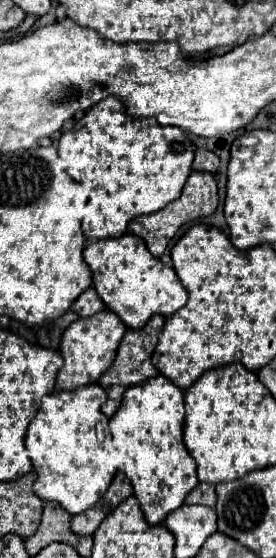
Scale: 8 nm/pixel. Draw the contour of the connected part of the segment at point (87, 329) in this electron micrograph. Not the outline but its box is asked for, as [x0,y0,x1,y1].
[57,310,127,390]

